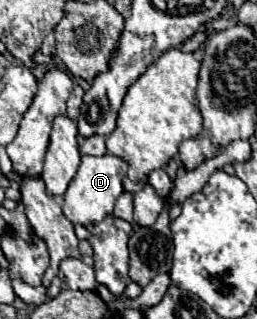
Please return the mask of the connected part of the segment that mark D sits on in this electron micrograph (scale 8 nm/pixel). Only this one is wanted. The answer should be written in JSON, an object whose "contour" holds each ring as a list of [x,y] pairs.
{"contour":[[[105,153],[101,157],[93,155],[83,155],[79,171],[75,173],[75,179],[71,179],[67,191],[65,191],[65,205],[63,213],[71,223],[79,225],[89,225],[89,223],[99,223],[103,217],[113,213],[117,197],[123,193],[121,179],[127,175],[127,163],[119,159],[117,155]]]}

